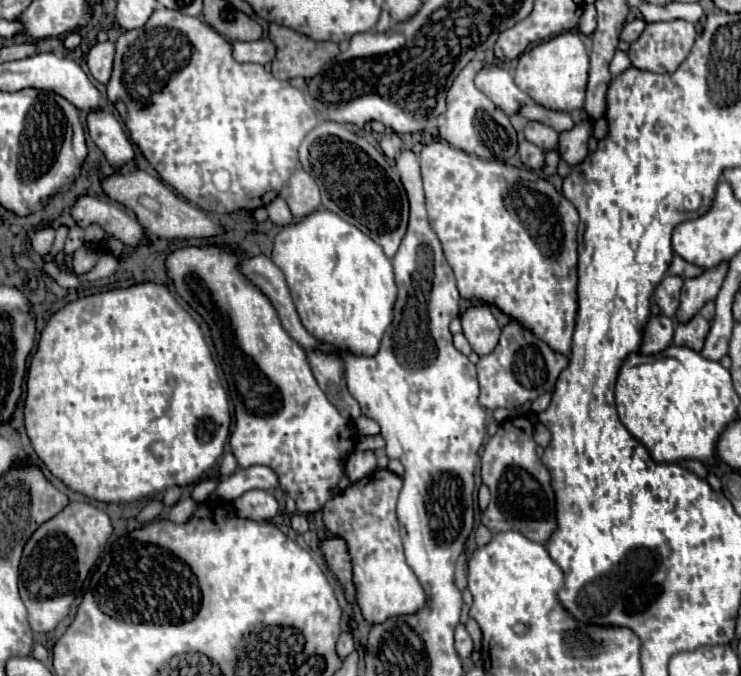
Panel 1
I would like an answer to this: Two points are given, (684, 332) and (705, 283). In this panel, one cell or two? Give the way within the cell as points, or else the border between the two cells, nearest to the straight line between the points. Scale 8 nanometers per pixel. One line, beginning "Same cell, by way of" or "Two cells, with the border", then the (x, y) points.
Two cells, with the border (676, 321), (687, 322), (689, 319), (692, 319), (699, 312), (699, 309), (702, 309), (709, 301), (714, 302)

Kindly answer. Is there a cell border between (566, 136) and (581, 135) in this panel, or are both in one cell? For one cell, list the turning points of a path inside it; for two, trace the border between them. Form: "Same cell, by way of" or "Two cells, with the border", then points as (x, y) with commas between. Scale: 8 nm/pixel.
Same cell, by way of (574, 136)

